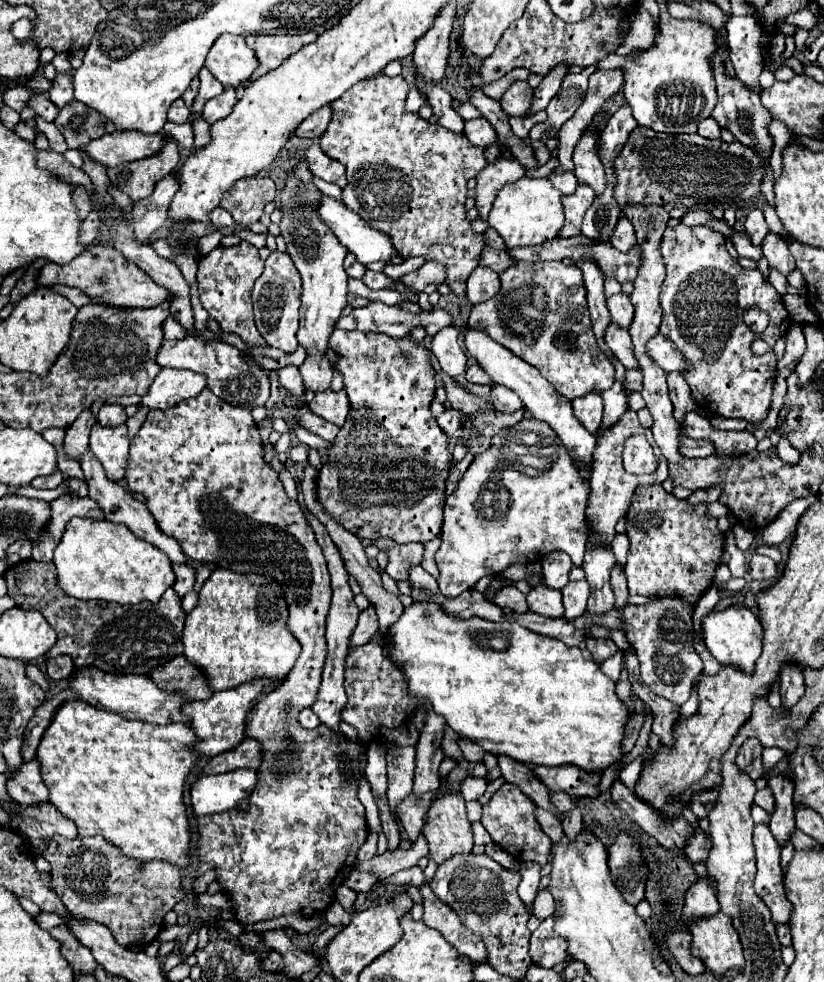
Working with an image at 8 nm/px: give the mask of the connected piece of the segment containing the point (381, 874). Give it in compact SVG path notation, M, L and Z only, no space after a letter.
M420 836L410 850L398 850L398 852L384 852L382 856L374 856L372 858L372 868L370 872L376 874L376 882L372 886L372 890L376 890L380 886L382 880L386 880L388 876L396 874L398 870L406 870L418 864L418 860L422 856L428 856L428 844L424 840L424 836Z

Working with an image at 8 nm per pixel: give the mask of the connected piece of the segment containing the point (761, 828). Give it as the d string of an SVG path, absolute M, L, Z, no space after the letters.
M756 824L754 826L754 848L756 848L756 882L754 890L764 900L764 904L772 912L772 920L788 922L788 914L792 904L788 904L784 896L784 872L780 868L780 844L772 836L768 824Z

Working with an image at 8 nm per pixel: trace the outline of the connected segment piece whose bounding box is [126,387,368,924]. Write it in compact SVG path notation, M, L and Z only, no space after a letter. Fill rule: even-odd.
M206 387L198 396L182 400L174 408L158 414L154 414L154 410L148 412L146 422L132 440L126 476L128 490L146 496L146 506L158 522L158 528L172 536L190 560L210 568L260 572L276 578L286 592L290 610L288 630L302 644L302 654L282 686L272 690L248 714L246 736L260 740L264 746L264 760L258 768L258 788L248 798L250 806L246 810L234 808L198 818L200 860L214 864L218 882L236 902L234 912L242 924L254 924L290 912L306 918L326 912L330 902L334 902L336 888L354 870L356 854L368 836L364 806L356 796L360 780L360 744L350 742L344 734L336 738L332 732L310 732L300 728L298 722L298 712L314 704L322 680L326 660L324 624L332 598L330 574L300 504L286 496L278 472L274 472L262 456L264 446L250 410L230 406ZM340 754L350 756L350 766L354 770L352 780L346 780L338 770Z

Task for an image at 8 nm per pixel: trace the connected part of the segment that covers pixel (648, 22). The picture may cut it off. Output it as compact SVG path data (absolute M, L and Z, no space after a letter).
M638 8L632 14L632 28L616 52L620 56L628 56L630 52L636 50L648 50L654 44L654 36L656 36L656 22L652 14L646 12L644 8Z

